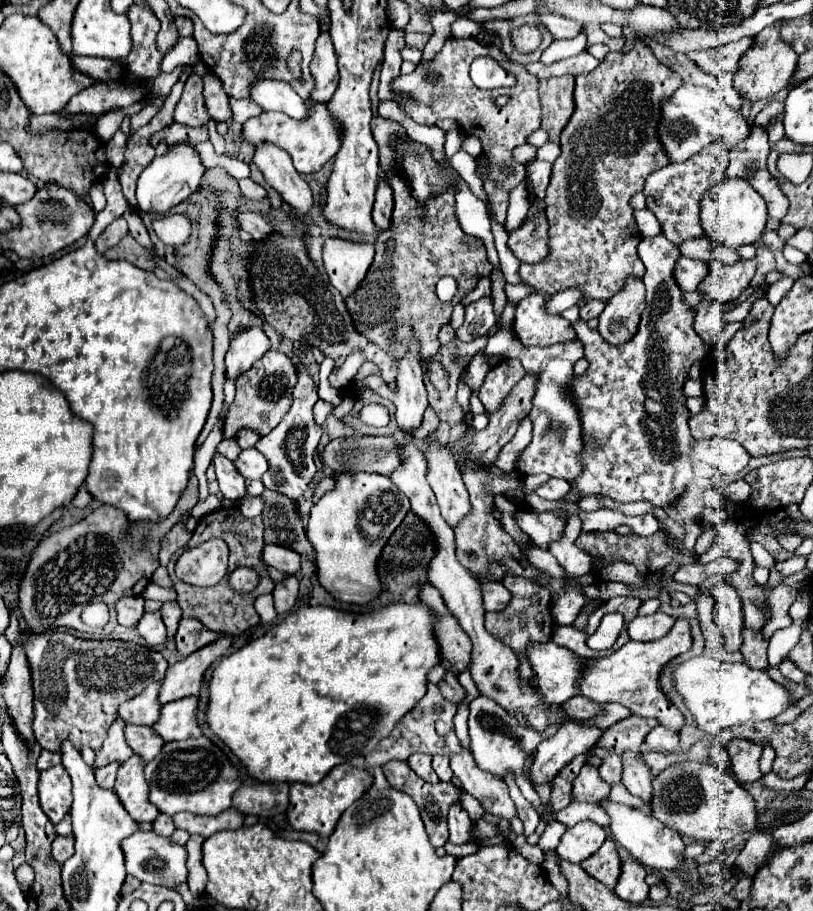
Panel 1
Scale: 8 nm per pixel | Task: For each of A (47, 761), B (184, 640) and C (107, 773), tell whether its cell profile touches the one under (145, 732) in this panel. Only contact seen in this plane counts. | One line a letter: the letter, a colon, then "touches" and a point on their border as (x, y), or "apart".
A: apart
B: apart
C: apart

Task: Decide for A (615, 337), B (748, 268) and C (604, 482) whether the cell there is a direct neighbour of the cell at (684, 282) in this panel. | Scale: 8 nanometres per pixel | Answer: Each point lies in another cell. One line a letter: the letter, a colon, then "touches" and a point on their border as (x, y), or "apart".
A: apart
B: touches (705, 276)
C: touches (675, 276)

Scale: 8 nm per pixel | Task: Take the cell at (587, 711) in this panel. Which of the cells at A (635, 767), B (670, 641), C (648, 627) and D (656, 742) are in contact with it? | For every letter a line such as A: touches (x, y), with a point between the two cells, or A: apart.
A: apart
B: touches (589, 698)
C: apart
D: apart

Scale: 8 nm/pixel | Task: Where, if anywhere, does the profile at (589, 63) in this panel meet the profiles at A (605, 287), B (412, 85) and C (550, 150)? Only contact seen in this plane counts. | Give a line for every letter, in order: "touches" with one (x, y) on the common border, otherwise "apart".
A: touches (591, 70)
B: touches (531, 73)
C: apart

